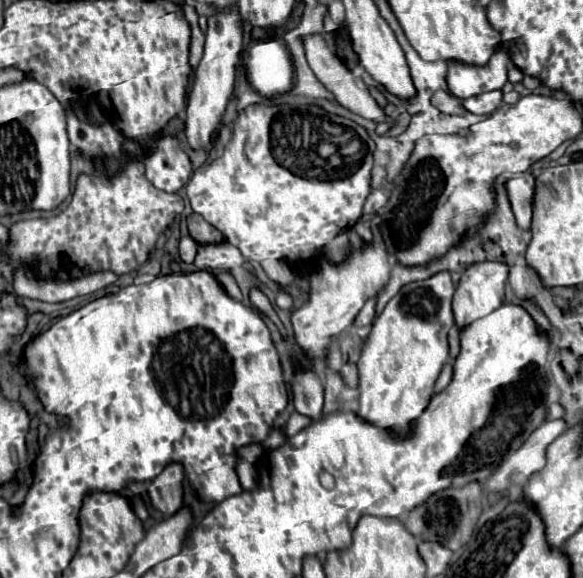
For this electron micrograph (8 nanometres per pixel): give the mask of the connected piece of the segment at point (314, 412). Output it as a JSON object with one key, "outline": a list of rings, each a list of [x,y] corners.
{"outline":[[[309,370],[305,374],[299,374],[293,380],[293,394],[295,394],[295,410],[299,414],[305,414],[313,422],[323,418],[321,406],[325,404],[323,402],[325,400],[323,398],[325,388],[323,388],[323,384],[321,384],[321,380],[317,378],[315,372]]]}

